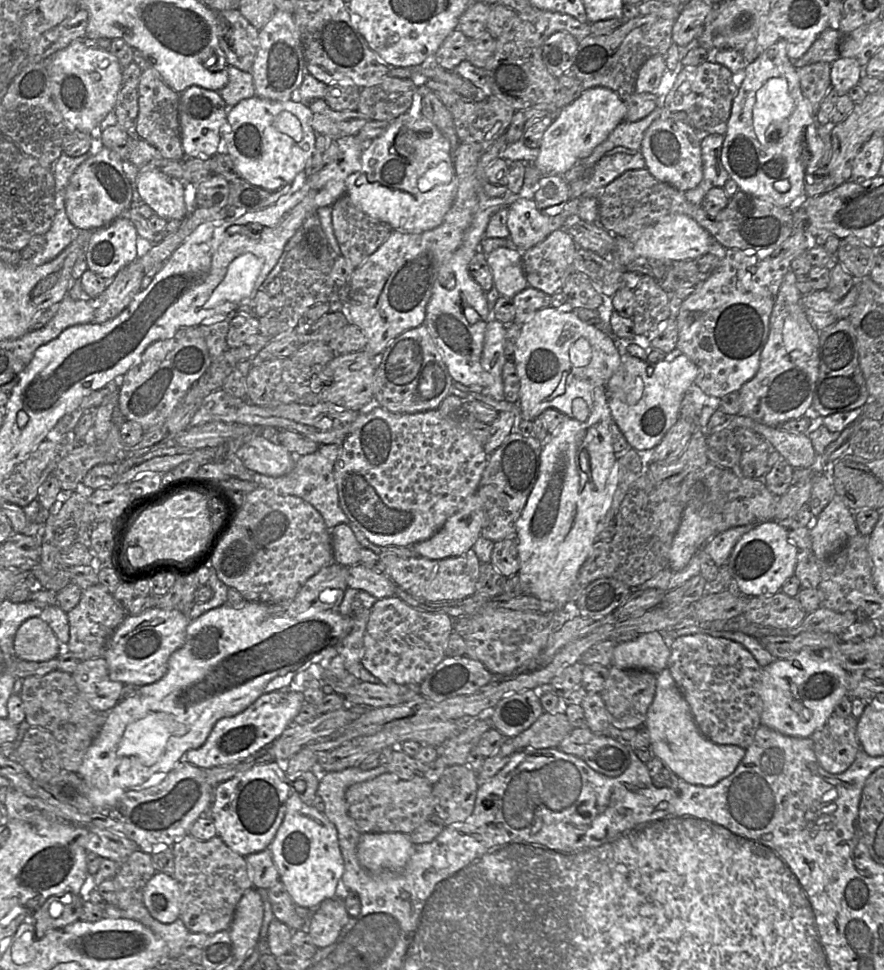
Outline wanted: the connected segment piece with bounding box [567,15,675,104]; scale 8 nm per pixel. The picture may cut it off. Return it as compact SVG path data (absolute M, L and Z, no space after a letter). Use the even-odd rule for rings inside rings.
M643 15L623 23L607 35L585 37L577 45L568 73L574 78L573 85L567 89L568 104L577 99L584 91L593 87L605 87L616 92L626 102L635 92L635 82L640 67L654 55L667 53L672 42L674 19L657 15Z

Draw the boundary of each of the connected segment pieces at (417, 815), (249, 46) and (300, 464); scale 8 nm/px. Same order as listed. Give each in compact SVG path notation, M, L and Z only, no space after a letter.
M386 772L371 780L351 785L345 793L348 813L355 821L361 833L412 833L433 814L433 785L422 774L415 775L411 780L401 780L396 775Z
M238 9L215 11L220 27L220 47L225 52L227 63L242 71L251 72L259 46L259 30L256 29Z
M325 444L311 454L295 456L293 470L283 476L271 477L254 472L253 481L256 485L283 495L299 497L312 505L323 517L326 527L332 529L338 524L346 524L354 533L358 543L366 549L380 555L382 547L371 543L365 535L346 516L339 504L338 490L334 479L334 464L340 454L341 445Z

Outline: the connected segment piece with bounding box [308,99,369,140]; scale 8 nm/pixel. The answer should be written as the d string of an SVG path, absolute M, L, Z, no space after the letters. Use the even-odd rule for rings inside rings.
M323 99L308 102L312 112L311 126L315 134L321 134L338 140L356 135L369 121L362 114L354 111L332 110Z

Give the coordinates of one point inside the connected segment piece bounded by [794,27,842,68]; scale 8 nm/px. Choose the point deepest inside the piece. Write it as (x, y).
(825, 47)

